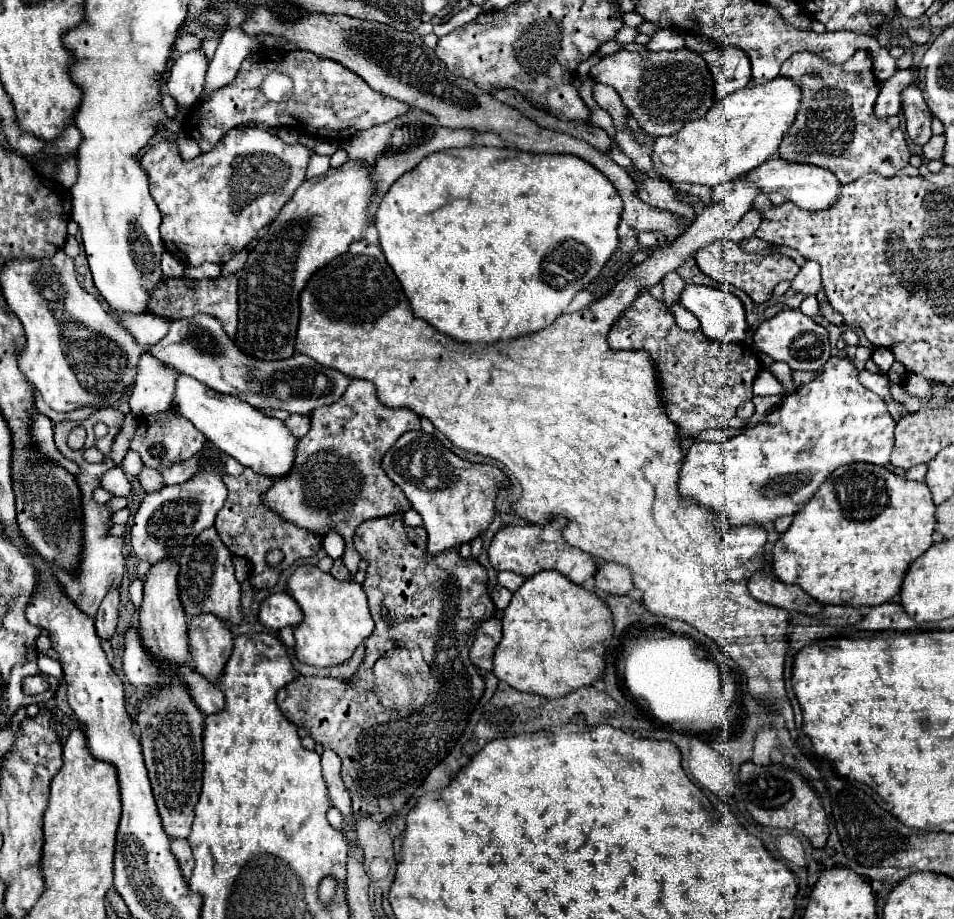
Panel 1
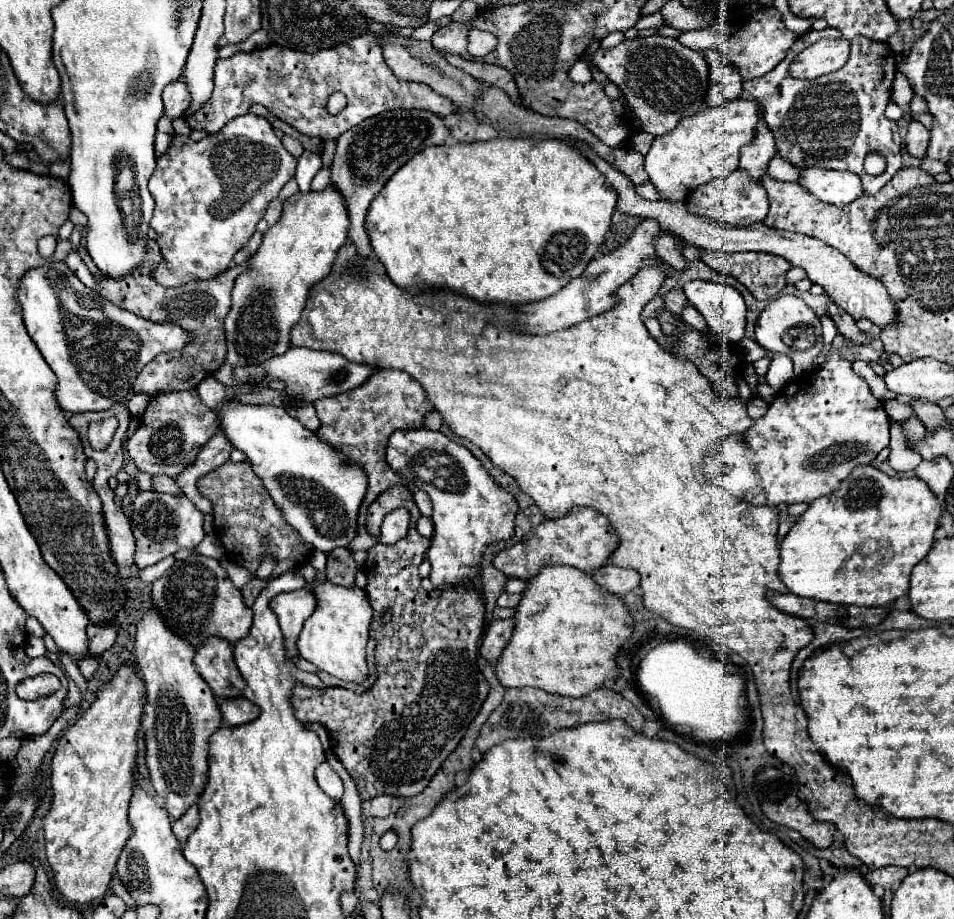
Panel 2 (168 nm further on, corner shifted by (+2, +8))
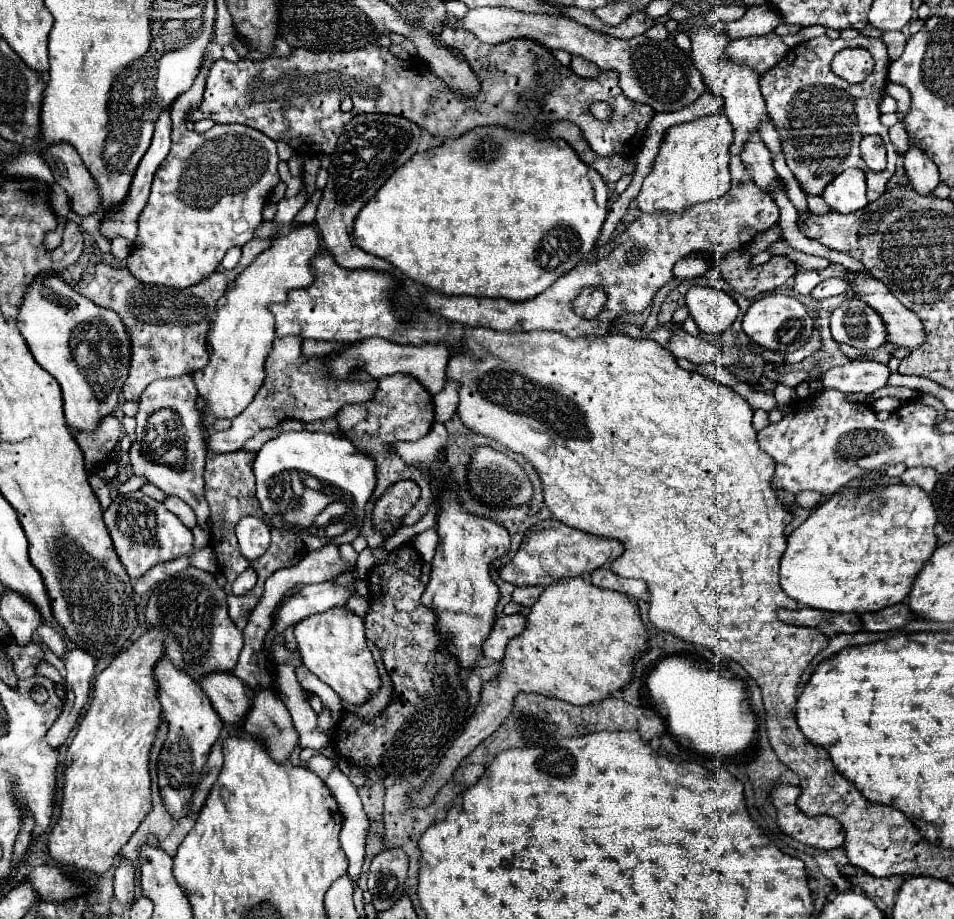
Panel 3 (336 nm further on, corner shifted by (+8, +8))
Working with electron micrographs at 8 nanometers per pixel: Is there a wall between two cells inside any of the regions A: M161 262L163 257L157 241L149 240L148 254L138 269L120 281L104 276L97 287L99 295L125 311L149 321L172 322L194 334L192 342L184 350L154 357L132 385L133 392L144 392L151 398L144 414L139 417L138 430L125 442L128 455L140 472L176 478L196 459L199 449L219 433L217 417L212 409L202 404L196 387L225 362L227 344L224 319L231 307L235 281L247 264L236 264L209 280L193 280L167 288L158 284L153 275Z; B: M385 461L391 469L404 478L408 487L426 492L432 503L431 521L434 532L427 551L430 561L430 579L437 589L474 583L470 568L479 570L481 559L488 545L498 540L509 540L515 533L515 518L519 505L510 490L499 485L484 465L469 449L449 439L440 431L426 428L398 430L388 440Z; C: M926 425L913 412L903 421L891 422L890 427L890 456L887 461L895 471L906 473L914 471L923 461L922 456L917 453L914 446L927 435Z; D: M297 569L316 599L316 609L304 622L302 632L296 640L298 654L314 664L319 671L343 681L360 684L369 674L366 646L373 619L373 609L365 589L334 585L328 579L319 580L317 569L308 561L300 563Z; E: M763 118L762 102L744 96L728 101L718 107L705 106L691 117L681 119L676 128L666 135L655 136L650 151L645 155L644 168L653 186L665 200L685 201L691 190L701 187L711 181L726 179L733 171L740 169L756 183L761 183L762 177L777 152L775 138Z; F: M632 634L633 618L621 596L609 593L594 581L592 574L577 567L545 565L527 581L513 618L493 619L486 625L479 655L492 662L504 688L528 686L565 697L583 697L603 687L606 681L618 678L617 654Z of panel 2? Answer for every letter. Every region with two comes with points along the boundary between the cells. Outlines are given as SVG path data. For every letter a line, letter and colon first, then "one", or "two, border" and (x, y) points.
A: two, border (195, 389), (160, 391), (151, 397)
B: one
C: two, border (898, 423), (902, 429), (904, 443), (908, 447), (913, 447)
D: one
E: two, border (762, 119), (756, 125), (753, 140), (740, 150), (737, 168)
F: two, border (513, 618), (510, 637), (494, 664)

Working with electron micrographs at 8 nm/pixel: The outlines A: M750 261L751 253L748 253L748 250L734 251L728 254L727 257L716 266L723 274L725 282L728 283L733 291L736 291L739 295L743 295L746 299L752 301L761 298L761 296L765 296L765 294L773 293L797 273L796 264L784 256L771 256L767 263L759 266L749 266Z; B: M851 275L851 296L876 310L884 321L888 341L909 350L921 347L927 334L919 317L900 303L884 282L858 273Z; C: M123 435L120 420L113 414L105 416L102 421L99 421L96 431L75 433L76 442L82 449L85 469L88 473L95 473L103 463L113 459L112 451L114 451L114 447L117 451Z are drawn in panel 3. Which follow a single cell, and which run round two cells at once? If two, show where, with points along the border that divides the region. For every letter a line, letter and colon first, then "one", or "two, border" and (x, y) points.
A: one
B: one
C: one

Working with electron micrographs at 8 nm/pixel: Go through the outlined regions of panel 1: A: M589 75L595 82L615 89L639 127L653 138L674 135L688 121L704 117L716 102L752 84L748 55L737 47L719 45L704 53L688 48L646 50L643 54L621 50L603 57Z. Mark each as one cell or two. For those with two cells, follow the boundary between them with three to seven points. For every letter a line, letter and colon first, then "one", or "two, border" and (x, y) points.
A: two, border (701, 53), (701, 57), (714, 82), (715, 99), (717, 101)

